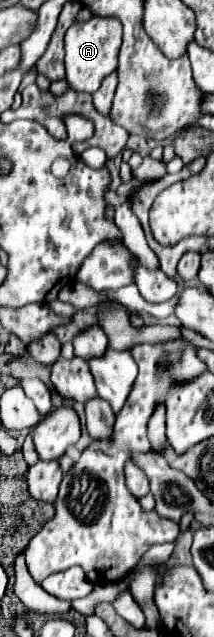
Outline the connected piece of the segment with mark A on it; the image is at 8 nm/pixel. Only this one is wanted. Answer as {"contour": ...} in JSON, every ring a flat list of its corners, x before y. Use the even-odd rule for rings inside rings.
{"contour":[[92,16,88,22,74,22,66,30,66,80,76,92,96,92,102,80,116,70,122,44,122,24,118,18]]}

